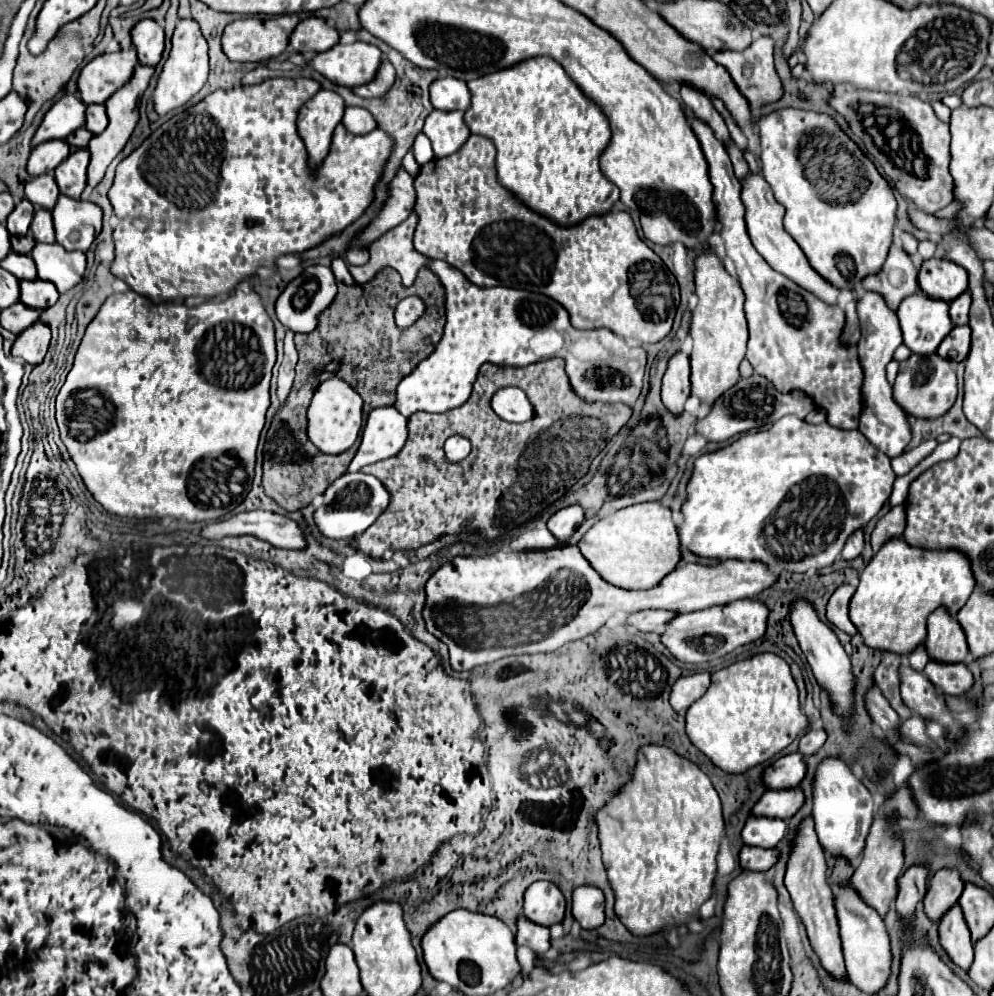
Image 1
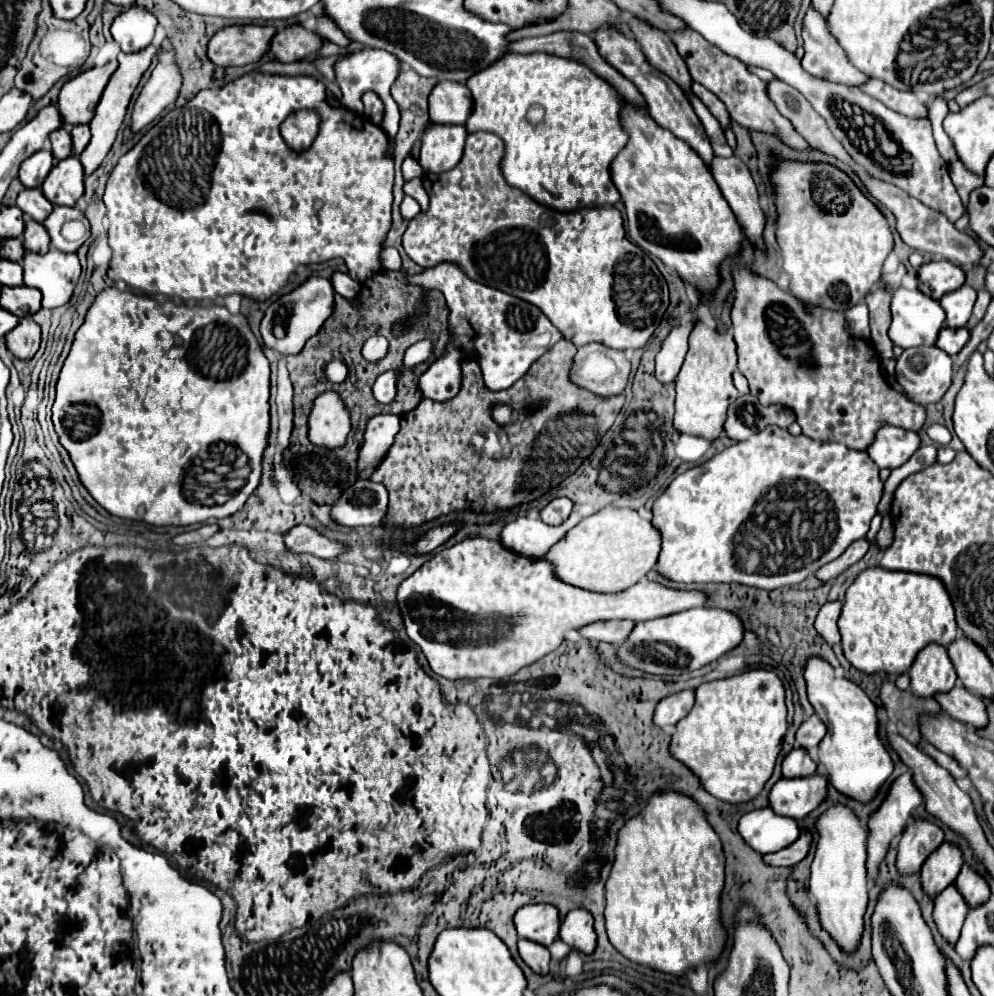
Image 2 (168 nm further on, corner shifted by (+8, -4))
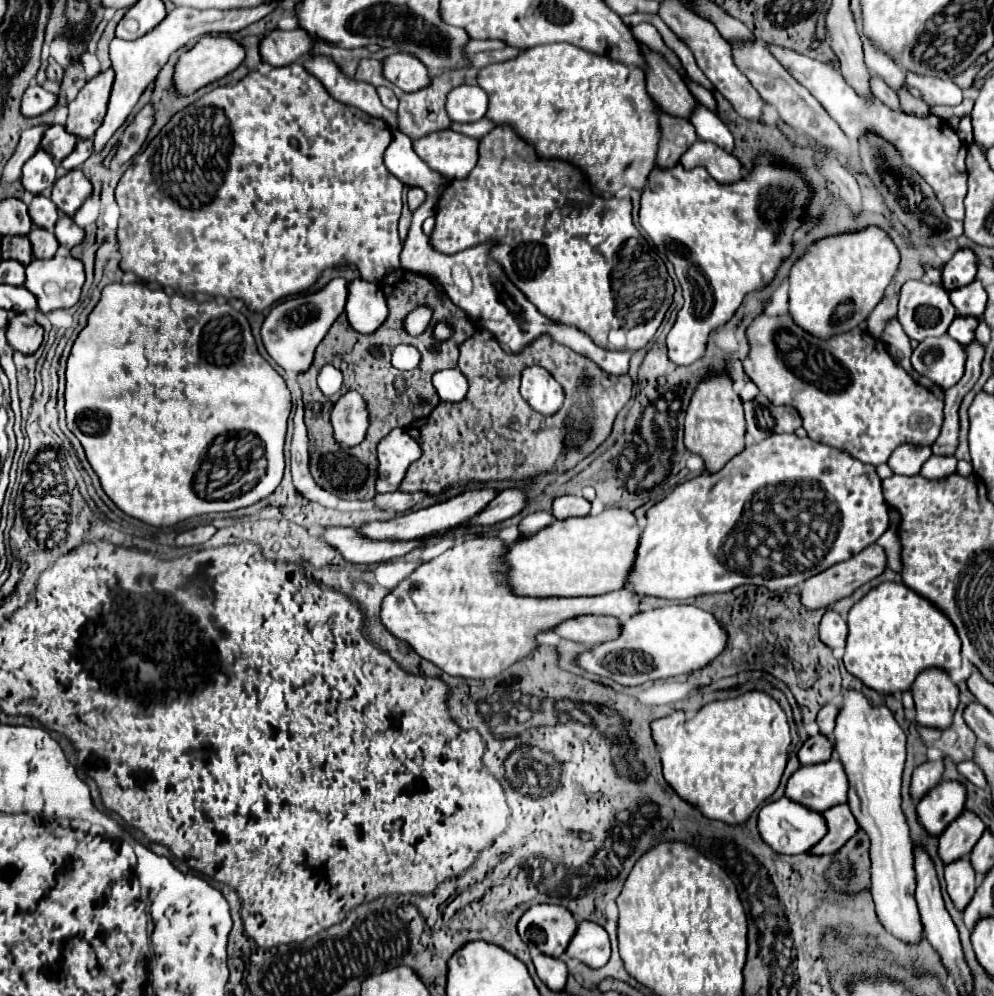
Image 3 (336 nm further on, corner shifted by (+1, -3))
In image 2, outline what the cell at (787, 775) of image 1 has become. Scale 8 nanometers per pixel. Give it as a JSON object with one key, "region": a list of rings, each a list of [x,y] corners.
{"region":[[[793,749],[781,763],[781,773],[787,779],[795,779],[795,777],[811,777],[815,775],[817,765],[811,761],[811,757],[807,755],[805,749]]]}

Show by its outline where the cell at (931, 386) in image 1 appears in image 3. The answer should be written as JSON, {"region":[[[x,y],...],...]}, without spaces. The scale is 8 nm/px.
{"region":[[[948,334],[920,342],[912,354],[914,370],[942,388],[950,388],[962,378],[964,362],[966,348]]]}

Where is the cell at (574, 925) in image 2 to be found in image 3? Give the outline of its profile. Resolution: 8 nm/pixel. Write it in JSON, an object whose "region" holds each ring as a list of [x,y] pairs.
{"region":[[[580,922],[570,948],[566,950],[568,958],[576,958],[590,968],[602,968],[610,960],[610,940],[602,926],[594,922]]]}

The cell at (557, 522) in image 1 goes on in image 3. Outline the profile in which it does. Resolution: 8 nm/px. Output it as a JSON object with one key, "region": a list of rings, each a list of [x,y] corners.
{"region":[[[560,496],[552,504],[552,514],[556,520],[566,520],[574,516],[586,516],[590,512],[590,502],[578,496]]]}

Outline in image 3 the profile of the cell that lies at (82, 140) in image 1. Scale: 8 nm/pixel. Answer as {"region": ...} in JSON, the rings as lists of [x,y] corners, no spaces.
{"region":[[[54,124],[44,132],[44,138],[40,142],[40,148],[46,150],[48,154],[52,154],[52,158],[56,162],[62,162],[76,146],[76,136],[72,136],[70,132],[64,130],[64,126]]]}

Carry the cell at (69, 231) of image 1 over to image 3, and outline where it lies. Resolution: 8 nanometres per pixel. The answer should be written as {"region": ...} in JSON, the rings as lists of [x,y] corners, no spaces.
{"region":[[[64,214],[58,216],[54,234],[56,234],[58,244],[60,244],[62,248],[66,248],[66,250],[72,250],[72,248],[74,248],[76,244],[80,244],[82,238],[84,238],[84,230],[78,228],[78,226],[74,224],[74,220],[72,220],[70,216],[64,216]]]}

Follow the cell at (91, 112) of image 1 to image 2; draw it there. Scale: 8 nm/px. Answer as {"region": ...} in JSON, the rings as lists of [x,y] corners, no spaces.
{"region":[[[85,123],[85,125],[73,125],[73,127],[71,127],[71,137],[73,137],[75,153],[79,155],[79,153],[87,147],[87,143],[89,143],[89,139],[91,139],[91,129],[89,129],[89,125],[87,125],[87,123]]]}

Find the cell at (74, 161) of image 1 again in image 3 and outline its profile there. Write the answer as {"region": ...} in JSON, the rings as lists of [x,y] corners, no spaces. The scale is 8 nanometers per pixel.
{"region":[[[70,170],[66,176],[56,180],[52,190],[52,202],[66,216],[74,216],[74,212],[84,204],[90,196],[92,184],[80,170]]]}

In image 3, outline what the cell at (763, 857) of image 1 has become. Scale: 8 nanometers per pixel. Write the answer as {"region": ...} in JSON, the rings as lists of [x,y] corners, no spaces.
{"region":[[[838,804],[838,806],[826,810],[824,816],[828,822],[828,834],[816,844],[816,848],[810,850],[820,856],[840,850],[860,828],[854,814],[848,808],[848,804]]]}

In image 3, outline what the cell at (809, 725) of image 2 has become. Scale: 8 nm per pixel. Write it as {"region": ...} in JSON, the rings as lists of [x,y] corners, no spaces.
{"region":[[[826,704],[820,712],[818,712],[818,726],[820,726],[820,732],[828,738],[832,738],[832,732],[834,732],[834,722],[836,722],[836,716],[840,712],[840,706],[834,706],[834,704]]]}

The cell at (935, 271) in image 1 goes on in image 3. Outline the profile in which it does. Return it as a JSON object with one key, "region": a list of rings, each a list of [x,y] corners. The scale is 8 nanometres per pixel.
{"region":[[[960,248],[952,260],[942,270],[942,280],[946,290],[956,290],[958,286],[966,286],[974,282],[978,270],[978,258],[970,248]]]}

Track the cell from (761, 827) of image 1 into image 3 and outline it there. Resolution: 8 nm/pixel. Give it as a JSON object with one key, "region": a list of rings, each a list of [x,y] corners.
{"region":[[[780,798],[776,802],[766,804],[758,814],[758,830],[762,840],[780,854],[802,854],[814,848],[822,836],[826,836],[826,818],[820,812],[808,810],[802,804],[792,802],[790,798]]]}

